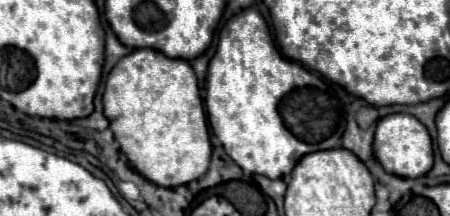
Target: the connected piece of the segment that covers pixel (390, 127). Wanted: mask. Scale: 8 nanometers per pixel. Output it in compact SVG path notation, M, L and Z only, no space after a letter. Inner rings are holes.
M393 113L377 123L373 151L383 169L397 177L423 177L433 167L433 143L429 131L417 117L407 113Z

